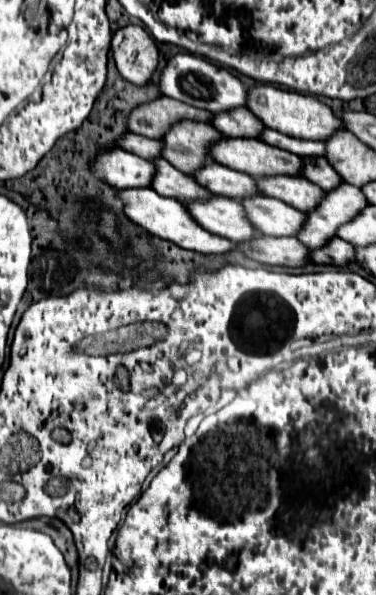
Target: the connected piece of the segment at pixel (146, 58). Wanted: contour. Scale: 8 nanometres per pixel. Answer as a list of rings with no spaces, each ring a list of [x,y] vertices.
[[[139,25],[119,29],[113,35],[111,51],[119,73],[135,85],[145,85],[157,67],[159,51],[151,35]]]

